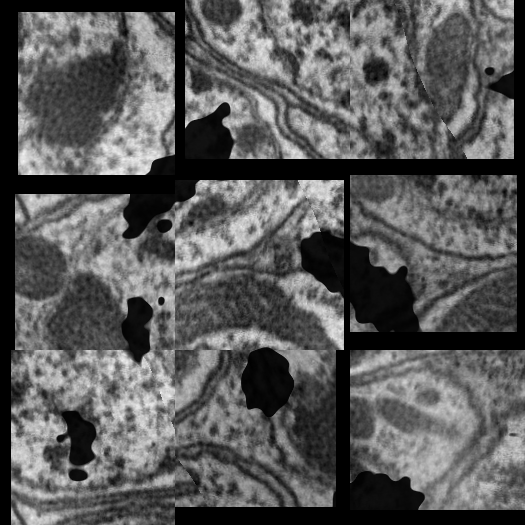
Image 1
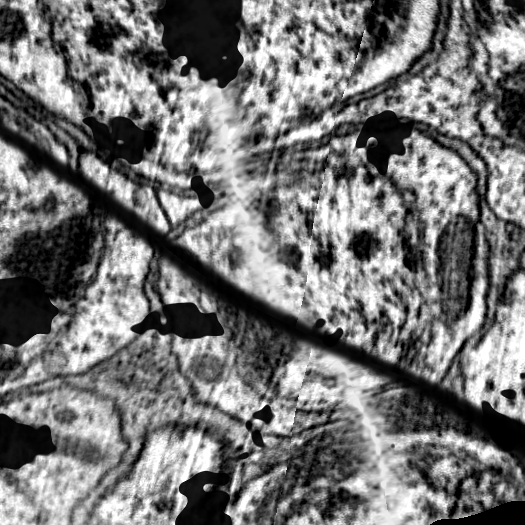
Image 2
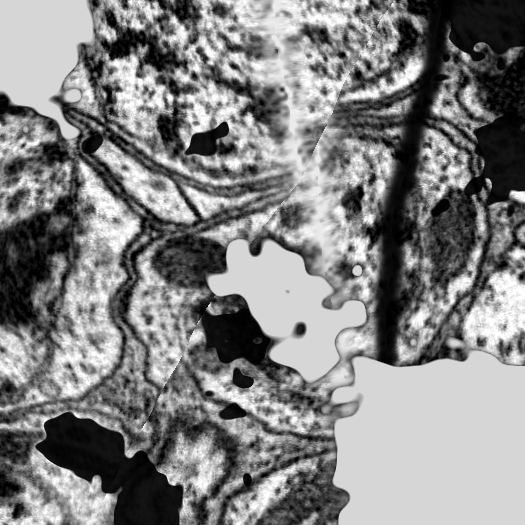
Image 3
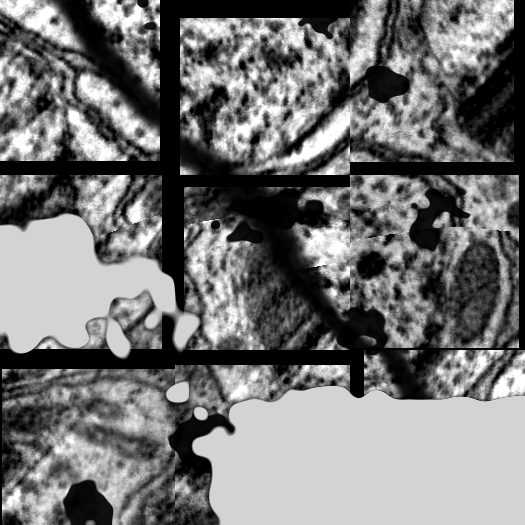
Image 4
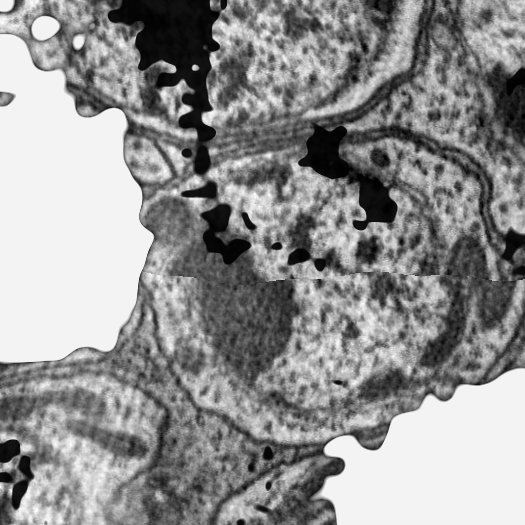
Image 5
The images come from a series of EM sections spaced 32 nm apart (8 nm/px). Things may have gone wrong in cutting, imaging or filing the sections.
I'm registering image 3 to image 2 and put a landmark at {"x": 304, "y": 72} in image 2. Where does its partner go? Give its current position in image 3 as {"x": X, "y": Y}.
{"x": 332, "y": 75}

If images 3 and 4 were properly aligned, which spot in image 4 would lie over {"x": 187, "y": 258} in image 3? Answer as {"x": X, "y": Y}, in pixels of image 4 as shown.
{"x": 196, "y": 210}

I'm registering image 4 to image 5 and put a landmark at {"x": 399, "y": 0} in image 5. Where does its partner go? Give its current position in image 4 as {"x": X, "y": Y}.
{"x": 366, "y": 2}

